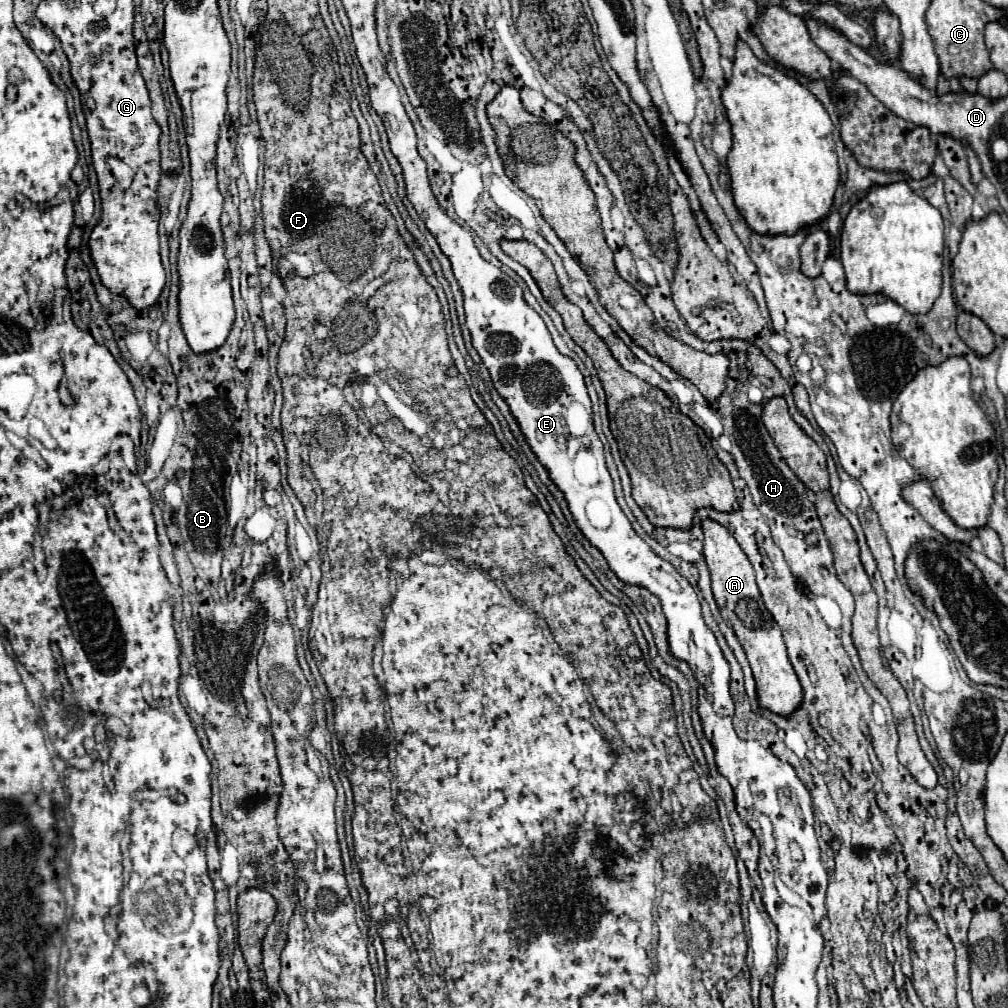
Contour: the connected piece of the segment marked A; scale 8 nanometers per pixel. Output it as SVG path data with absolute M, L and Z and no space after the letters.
M707 518L703 520L703 532L705 532L703 554L711 570L713 596L721 610L721 618L733 628L753 668L753 676L757 682L757 694L759 694L759 706L779 716L791 716L795 708L803 704L803 688L789 662L785 642L781 638L781 630L761 600L753 566L725 526Z

